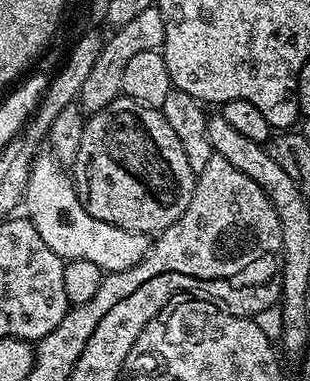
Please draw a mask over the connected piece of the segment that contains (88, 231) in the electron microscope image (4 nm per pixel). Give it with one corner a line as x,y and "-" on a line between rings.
47,151
40,152
31,165
25,213
37,227
37,235
45,239
45,247
49,247
49,251
63,258
64,262
85,259
88,263
97,263
104,274
133,267
149,248
148,234
130,233
121,227
101,223
101,219
93,219
93,215
89,215
80,203
68,170

